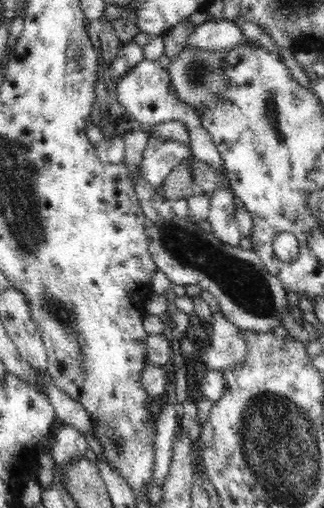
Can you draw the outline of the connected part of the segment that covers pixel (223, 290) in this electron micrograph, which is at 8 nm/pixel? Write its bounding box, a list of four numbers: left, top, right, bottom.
[132,173,288,333]

